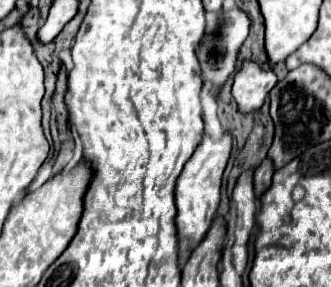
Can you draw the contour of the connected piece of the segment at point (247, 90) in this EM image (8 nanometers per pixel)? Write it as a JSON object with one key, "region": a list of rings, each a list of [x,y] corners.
{"region":[[[245,61],[243,67],[235,73],[233,99],[243,115],[255,113],[263,107],[265,97],[275,87],[277,77],[271,69],[263,71],[255,61]]]}

